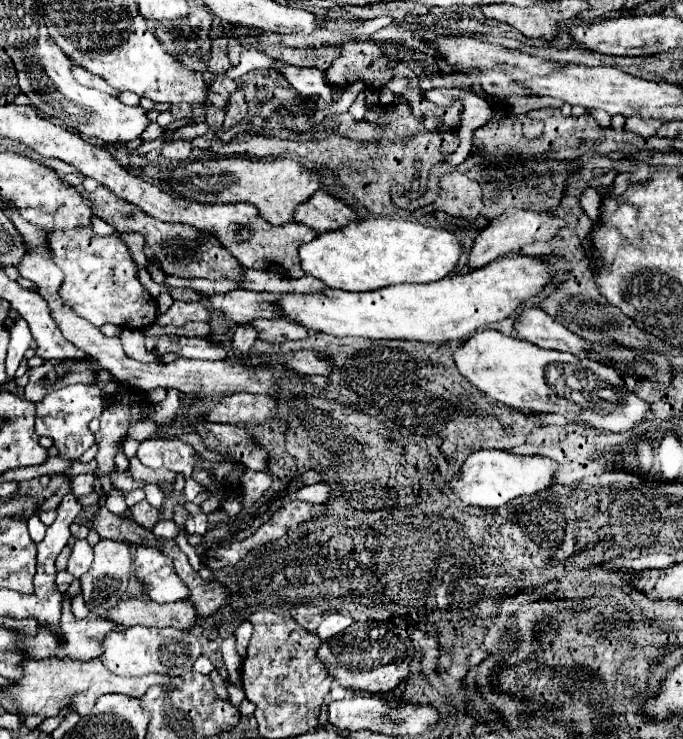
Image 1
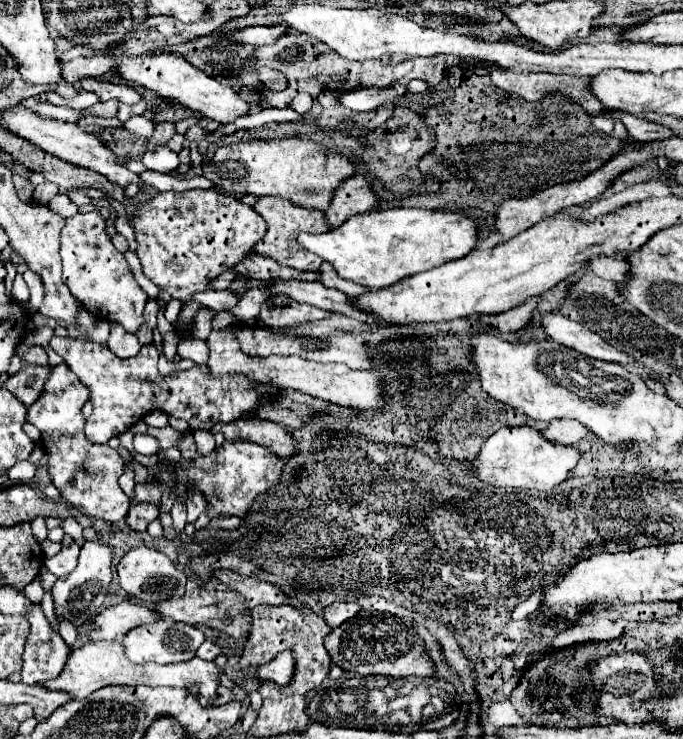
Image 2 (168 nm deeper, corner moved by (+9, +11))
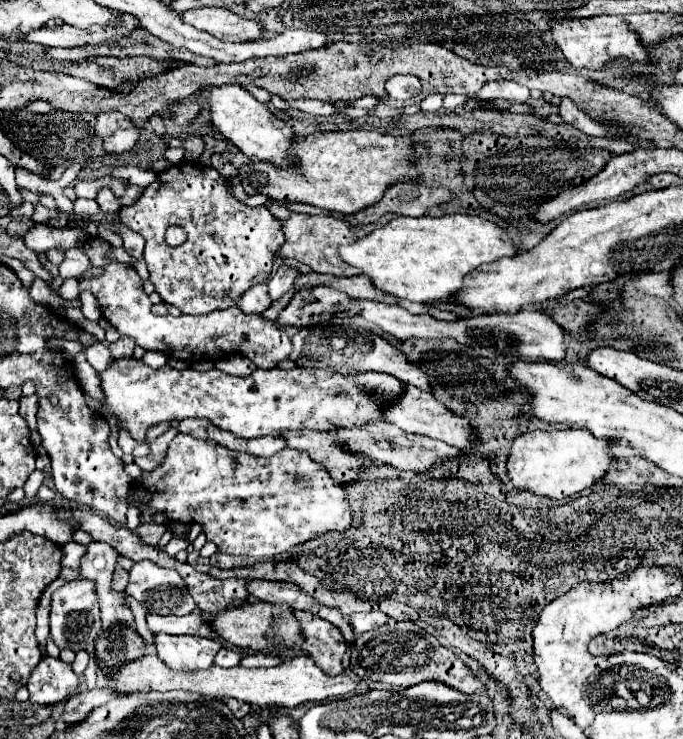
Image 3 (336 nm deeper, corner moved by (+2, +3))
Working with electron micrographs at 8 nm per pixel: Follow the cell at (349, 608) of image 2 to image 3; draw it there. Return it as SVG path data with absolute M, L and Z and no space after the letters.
M370 611L370 613L354 613L350 617L350 623L354 623L354 631L358 631L358 635L362 635L364 631L372 631L380 625L388 623L388 615L384 615L382 611Z

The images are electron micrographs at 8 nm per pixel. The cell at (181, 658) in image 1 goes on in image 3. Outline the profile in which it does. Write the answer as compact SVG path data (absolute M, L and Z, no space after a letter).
M156 635L156 651L158 657L170 667L180 671L210 667L214 663L216 653L222 649L218 639L194 637L194 635Z

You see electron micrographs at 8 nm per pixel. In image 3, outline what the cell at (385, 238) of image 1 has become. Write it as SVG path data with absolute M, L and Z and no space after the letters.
M476 215L394 217L388 225L338 251L346 263L362 269L376 287L416 303L450 301L462 289L464 277L476 267L518 253L502 227Z

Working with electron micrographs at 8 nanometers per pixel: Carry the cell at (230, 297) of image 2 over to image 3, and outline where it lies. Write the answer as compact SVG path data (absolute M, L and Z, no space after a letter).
M266 283L262 285L254 285L252 289L248 289L242 297L240 297L240 309L244 313L264 313L268 307L272 305L268 293L266 293Z

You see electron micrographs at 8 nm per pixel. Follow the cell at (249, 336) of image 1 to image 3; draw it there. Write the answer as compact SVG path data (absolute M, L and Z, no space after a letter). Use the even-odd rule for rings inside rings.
M282 265L276 273L274 273L274 277L268 281L268 295L276 301L276 299L280 299L292 285L294 285L294 279L298 277L298 269L296 267L290 267L290 265ZM288 269L294 269L292 273L284 273L284 271L288 271Z

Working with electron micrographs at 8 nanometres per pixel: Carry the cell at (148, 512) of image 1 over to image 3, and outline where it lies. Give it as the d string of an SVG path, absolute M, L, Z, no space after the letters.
M140 525L138 529L136 529L136 535L138 537L142 537L142 541L144 543L148 543L148 545L158 545L158 541L160 541L160 537L164 535L164 525Z

